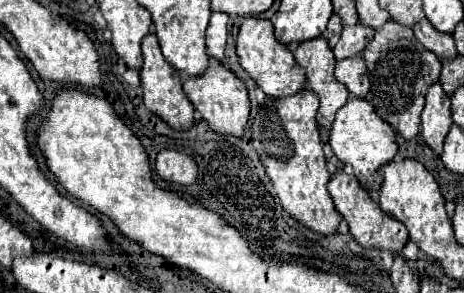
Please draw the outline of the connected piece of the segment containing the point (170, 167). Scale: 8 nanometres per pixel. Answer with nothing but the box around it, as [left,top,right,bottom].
[155,150,199,186]

